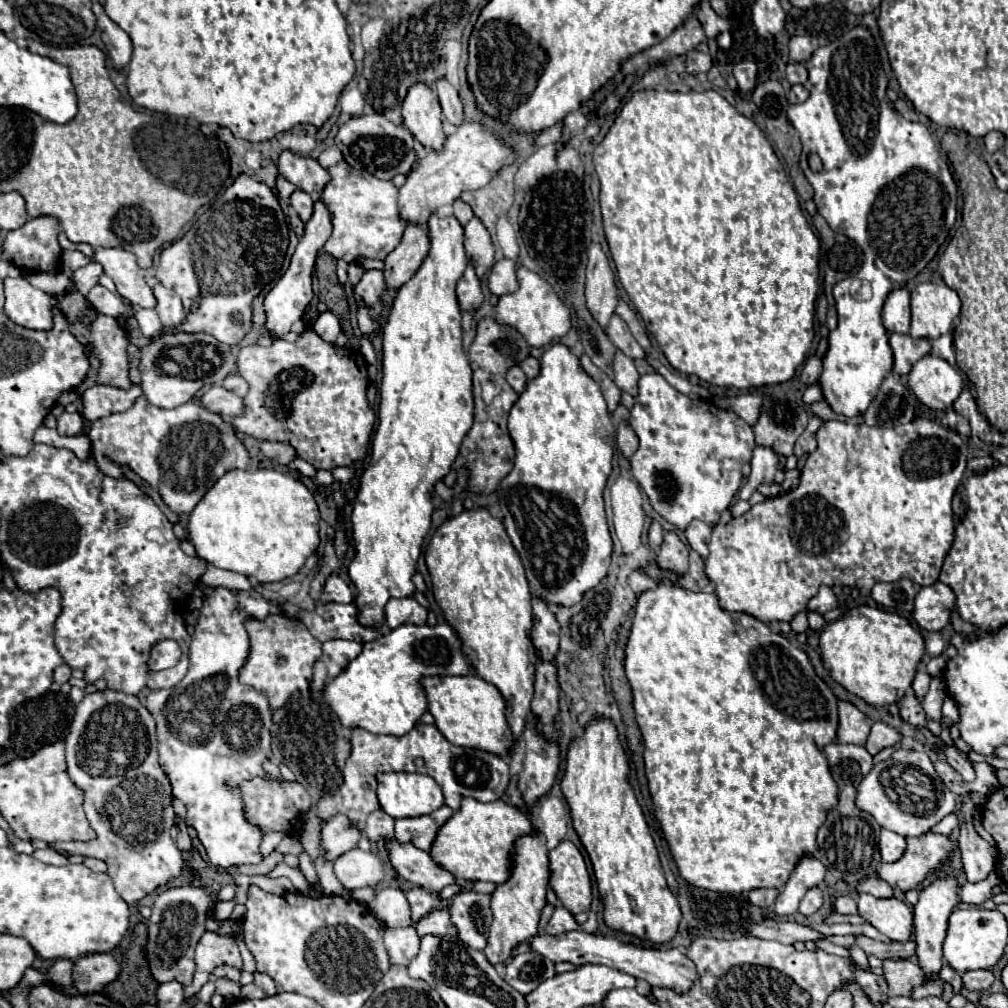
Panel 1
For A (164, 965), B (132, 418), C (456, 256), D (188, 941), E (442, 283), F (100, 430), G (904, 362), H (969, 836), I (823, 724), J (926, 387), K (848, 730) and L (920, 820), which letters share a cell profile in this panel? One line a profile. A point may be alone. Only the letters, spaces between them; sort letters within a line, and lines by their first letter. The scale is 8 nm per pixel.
A D
B F
C E
G
H
I
J
K
L

